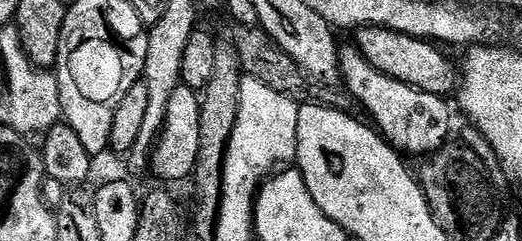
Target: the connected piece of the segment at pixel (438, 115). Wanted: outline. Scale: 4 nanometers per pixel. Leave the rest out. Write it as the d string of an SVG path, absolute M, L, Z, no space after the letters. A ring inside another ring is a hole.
M353 44L343 45L339 49L338 69L341 81L346 81L345 89L349 97L358 98L359 104L374 117L373 125L395 150L406 156L429 156L447 145L449 138L446 137L450 134L450 106L443 95L424 92L392 76L384 76L384 72L372 68L372 64L364 60L358 47Z

